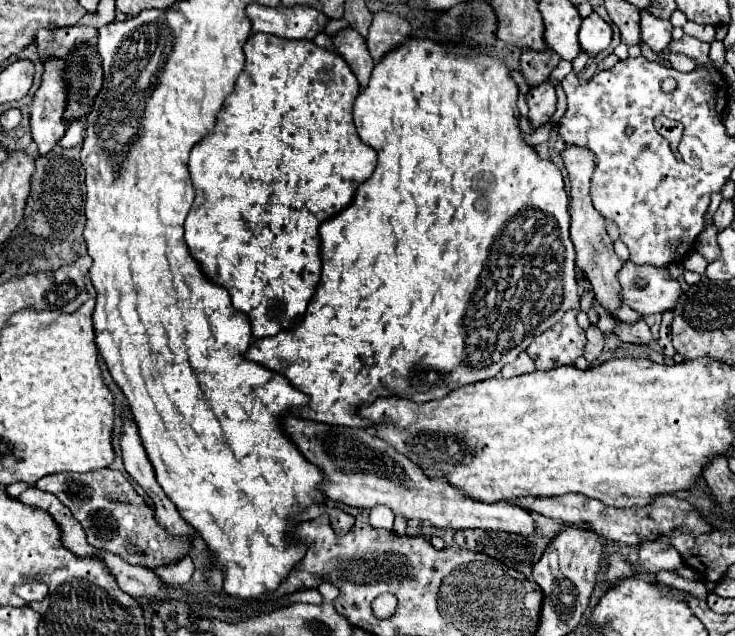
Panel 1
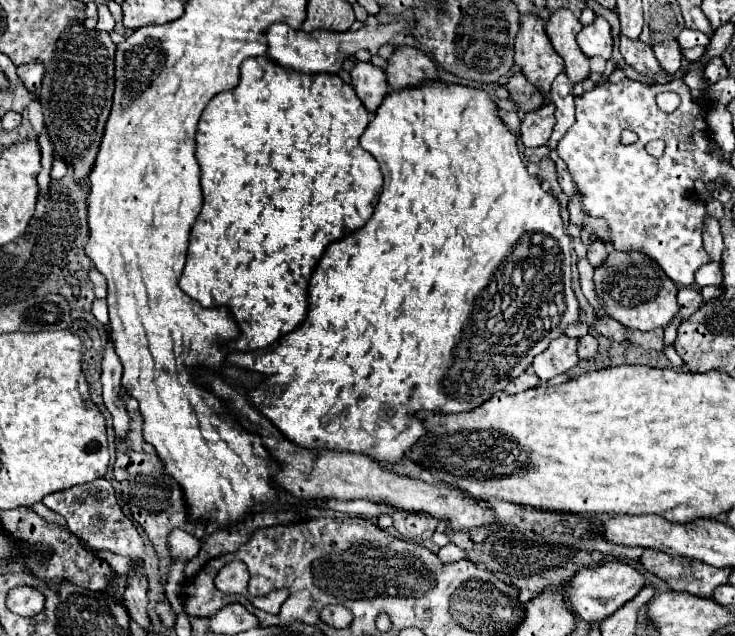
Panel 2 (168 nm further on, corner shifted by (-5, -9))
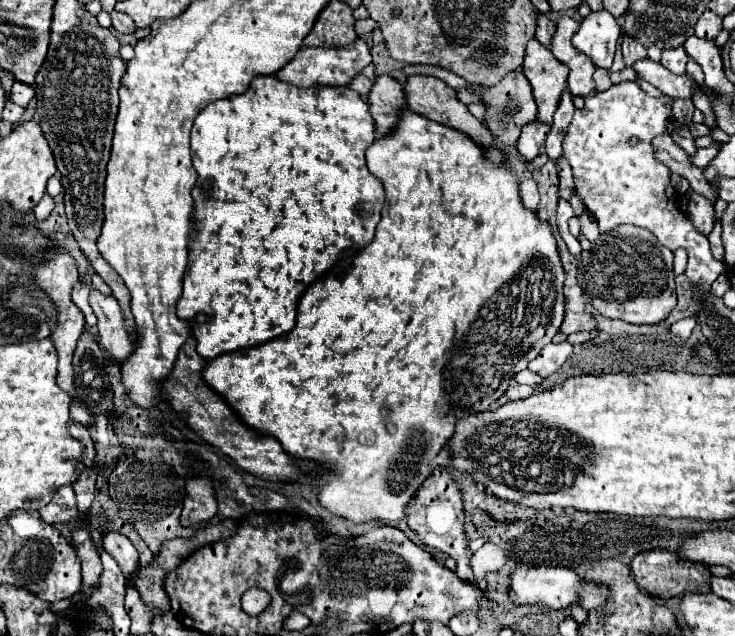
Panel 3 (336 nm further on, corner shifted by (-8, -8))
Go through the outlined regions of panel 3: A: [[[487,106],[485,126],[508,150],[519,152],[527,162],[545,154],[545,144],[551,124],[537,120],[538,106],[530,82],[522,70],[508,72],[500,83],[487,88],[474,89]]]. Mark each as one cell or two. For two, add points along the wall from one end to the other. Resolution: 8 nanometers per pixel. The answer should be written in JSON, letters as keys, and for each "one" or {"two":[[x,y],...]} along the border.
{"A":{"two":[[536,120],[531,120],[520,129],[515,149]]}}

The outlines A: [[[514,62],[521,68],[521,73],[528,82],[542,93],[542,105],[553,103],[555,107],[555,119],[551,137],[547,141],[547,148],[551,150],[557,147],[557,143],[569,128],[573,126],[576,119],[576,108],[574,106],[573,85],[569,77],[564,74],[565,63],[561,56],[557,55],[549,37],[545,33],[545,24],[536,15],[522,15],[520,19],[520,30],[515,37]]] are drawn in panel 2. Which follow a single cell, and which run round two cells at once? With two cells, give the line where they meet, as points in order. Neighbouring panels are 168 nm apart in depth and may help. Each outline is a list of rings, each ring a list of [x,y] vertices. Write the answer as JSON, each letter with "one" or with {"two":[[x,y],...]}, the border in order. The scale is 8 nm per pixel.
{"A":{"two":[[563,73],[559,73],[550,84],[548,96],[552,102]]}}

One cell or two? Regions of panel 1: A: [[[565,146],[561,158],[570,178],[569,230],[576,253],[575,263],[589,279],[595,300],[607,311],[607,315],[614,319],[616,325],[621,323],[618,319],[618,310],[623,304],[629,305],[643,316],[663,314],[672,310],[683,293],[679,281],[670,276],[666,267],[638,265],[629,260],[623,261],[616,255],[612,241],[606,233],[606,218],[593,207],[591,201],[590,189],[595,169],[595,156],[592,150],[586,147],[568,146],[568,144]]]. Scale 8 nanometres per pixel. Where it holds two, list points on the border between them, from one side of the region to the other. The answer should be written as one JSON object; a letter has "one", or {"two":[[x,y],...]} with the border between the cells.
{"A":{"two":[[625,261],[616,273],[617,281],[620,285],[620,297],[623,303]]}}

